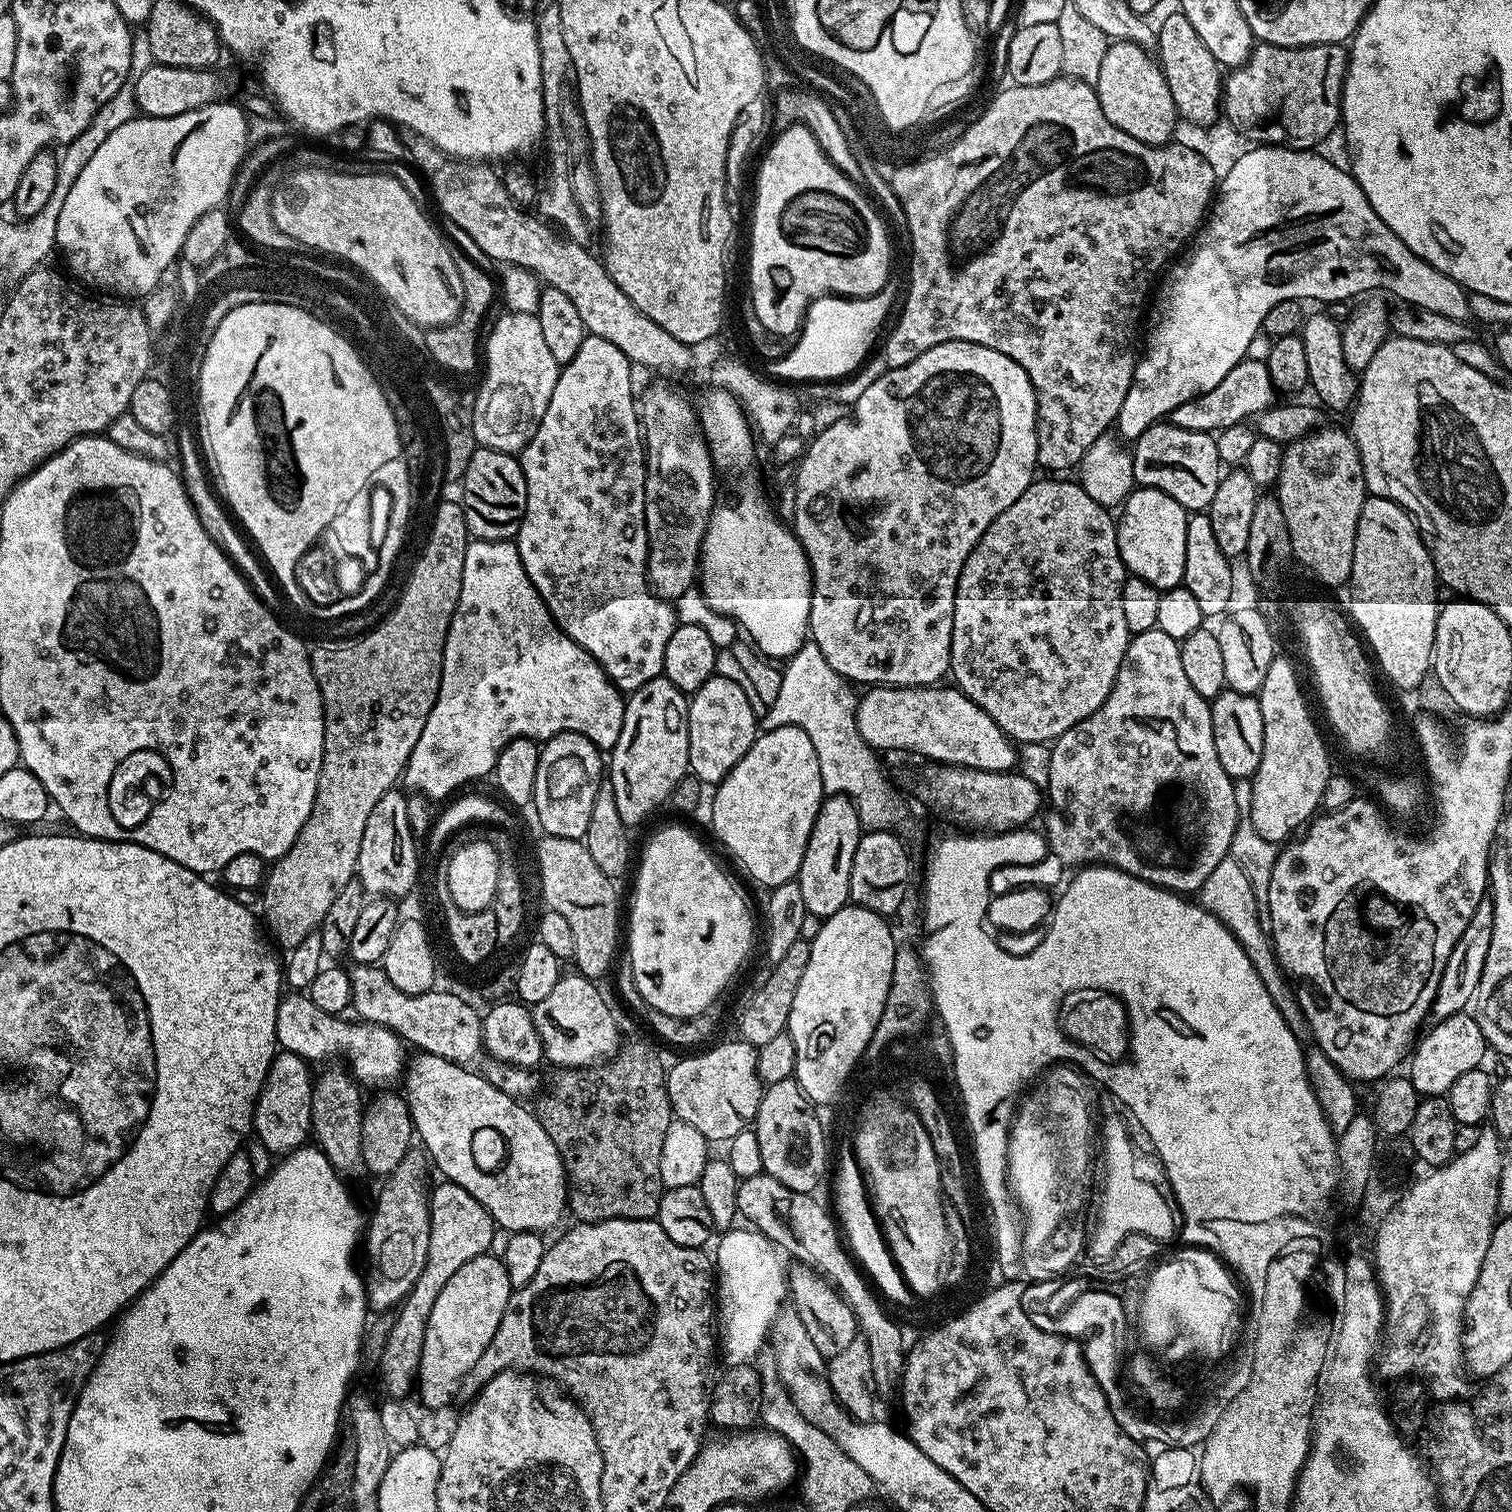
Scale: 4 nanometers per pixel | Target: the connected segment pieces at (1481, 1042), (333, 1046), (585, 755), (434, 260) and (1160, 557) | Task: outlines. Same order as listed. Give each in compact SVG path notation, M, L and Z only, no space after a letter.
M1461 1011L1444 1020L1435 1021L1432 1026L1428 1033L1425 1031L1419 1037L1410 1056L1410 1077L1421 1097L1444 1096L1450 1090L1450 1086L1454 1086L1454 1082L1458 1082L1458 1078L1466 1074L1466 1070L1474 1070L1485 1063L1485 1039L1472 1014Z
M306 994L288 995L281 999L276 1015L276 1043L283 1051L292 1052L309 1062L328 1060L336 1055L345 1056L352 1063L352 1076L364 1086L392 1086L399 1076L401 1079L406 1068L406 1045L395 1032L380 1024L351 1024L350 1021L344 1020L348 1018L326 1014L326 1010L318 1010L318 1006L314 1006L314 1002Z
M559 732L543 741L531 802L531 807L536 808L537 822L544 827L543 835L584 839L590 826L590 814L594 814L594 802L602 794L600 775L606 772L599 751L597 744L577 732Z
M313 167L297 169L282 185L282 192L278 190L272 195L272 217L275 225L297 245L305 244L308 247L305 249L317 248L332 256L341 256L353 264L348 263L353 269L361 268L365 273L360 272L386 299L424 330L451 326L455 322L462 310L464 295L458 266L454 266L453 249L446 243L437 225L435 228L428 221L421 203L410 196L398 179L383 172L346 175L328 168Z
M1137 487L1124 500L1122 510L1124 513L1118 516L1116 537L1125 569L1161 590L1181 587L1186 566L1188 509L1174 502L1170 494L1156 488Z

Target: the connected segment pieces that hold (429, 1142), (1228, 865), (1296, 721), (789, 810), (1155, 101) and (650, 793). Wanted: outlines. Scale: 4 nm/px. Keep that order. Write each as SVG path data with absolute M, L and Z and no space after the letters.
M419 1051L416 1057L411 1057L410 1067L406 1072L406 1080L408 1076L408 1092L406 1091L408 1102L408 1113L412 1116L412 1126L415 1135L422 1143L422 1148L430 1157L431 1163L441 1172L443 1179L450 1184L462 1186L462 1190L466 1190L470 1194L474 1194L474 1198L478 1198L478 1202L482 1202L482 1206L492 1215L492 1223L505 1228L505 1233L513 1232L538 1232L547 1233L547 1228L552 1228L560 1219L563 1218L564 1212L566 1216L566 1205L568 1203L568 1178L564 1171L564 1160L560 1156L558 1146L550 1138L550 1134L543 1129L536 1116L535 1111L523 1108L521 1101L517 1097L503 1094L502 1090L494 1086L490 1081L481 1076L480 1073L473 1069L464 1068L460 1064L452 1063L448 1059L442 1058L440 1055L430 1054L429 1052Z
M1224 857L1222 862L1214 868L1213 873L1206 878L1206 882L1199 890L1198 902L1201 907L1218 917L1235 935L1236 940L1243 946L1247 957L1250 958L1251 965L1254 966L1259 978L1266 986L1270 998L1273 998L1275 1005L1278 1006L1279 1013L1287 1016L1288 1003L1296 997L1297 993L1293 987L1289 988L1289 981L1276 960L1275 949L1272 947L1269 935L1259 922L1257 898L1254 890L1246 878L1246 874L1233 858Z
M1278 654L1270 662L1270 670L1266 670L1266 682L1262 682L1258 699L1262 706L1264 745L1262 762L1258 762L1256 775L1251 777L1252 820L1262 838L1279 845L1289 839L1287 836L1295 828L1303 829L1317 815L1323 790L1334 773L1334 767L1328 757L1328 748L1308 713L1296 668L1284 654Z
M789 724L761 731L730 774L726 774L722 783L715 785L714 792L712 828L717 838L736 855L737 862L768 890L797 879L816 815L826 799L822 770L818 766L818 754L814 754L814 742L810 742L810 734Z
M1125 40L1109 43L1094 87L1102 114L1106 114L1118 130L1130 134L1130 138L1159 146L1175 137L1172 135L1176 132L1178 121L1176 103L1170 94L1170 86L1166 86L1164 81L1163 70L1149 49Z
M662 674L646 682L627 697L616 744L610 749L612 801L629 826L640 824L660 803L671 797L681 780L689 775L688 767L688 706L690 700L679 692L674 682Z

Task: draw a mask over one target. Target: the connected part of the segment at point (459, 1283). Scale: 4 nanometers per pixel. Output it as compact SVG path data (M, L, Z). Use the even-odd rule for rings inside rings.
M485 1254L478 1258L470 1258L470 1262L466 1262L466 1266L458 1266L458 1271L455 1272L454 1278L450 1278L450 1282L446 1282L446 1286L442 1286L442 1294L438 1294L438 1298L434 1302L434 1306L430 1314L428 1315L428 1325L424 1332L424 1345L421 1348L421 1371L420 1371L420 1383L422 1382L422 1388L428 1397L423 1397L422 1404L425 1409L431 1410L431 1408L444 1408L448 1404L448 1400L444 1396L448 1396L451 1392L456 1392L460 1388L460 1383L471 1374L476 1368L476 1363L484 1356L484 1351L487 1348L493 1347L492 1339L494 1334L498 1330L498 1326L502 1322L504 1317L504 1311L508 1305L508 1300L511 1298L514 1291L510 1278L506 1274L506 1266L503 1259L499 1255L492 1256L493 1254Z

